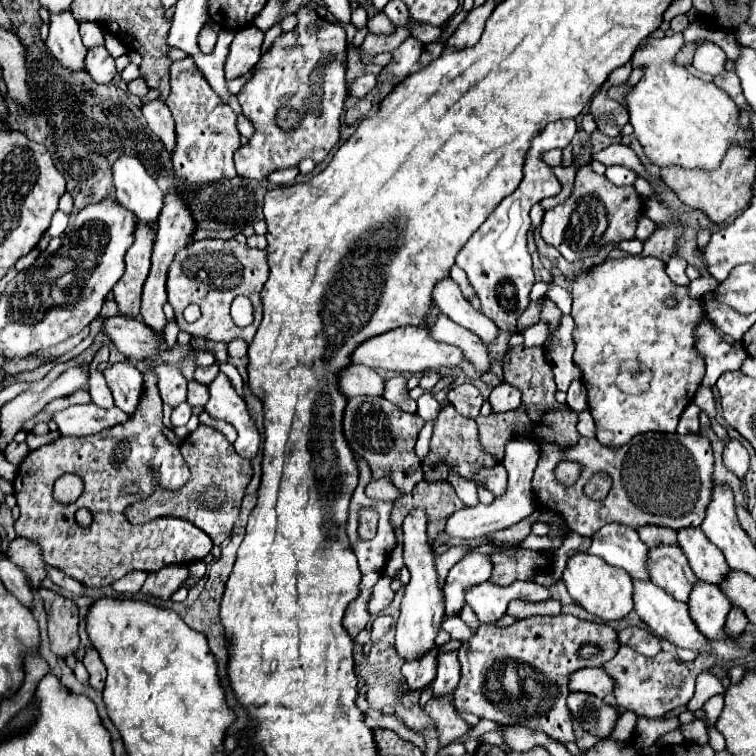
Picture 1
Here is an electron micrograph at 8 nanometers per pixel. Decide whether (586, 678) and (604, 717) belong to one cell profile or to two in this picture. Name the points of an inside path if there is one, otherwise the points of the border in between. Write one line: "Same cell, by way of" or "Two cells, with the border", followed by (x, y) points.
Two cells, with the border (571, 693), (585, 692), (586, 694), (591, 694), (593, 697), (595, 697), (595, 699), (603, 700)

